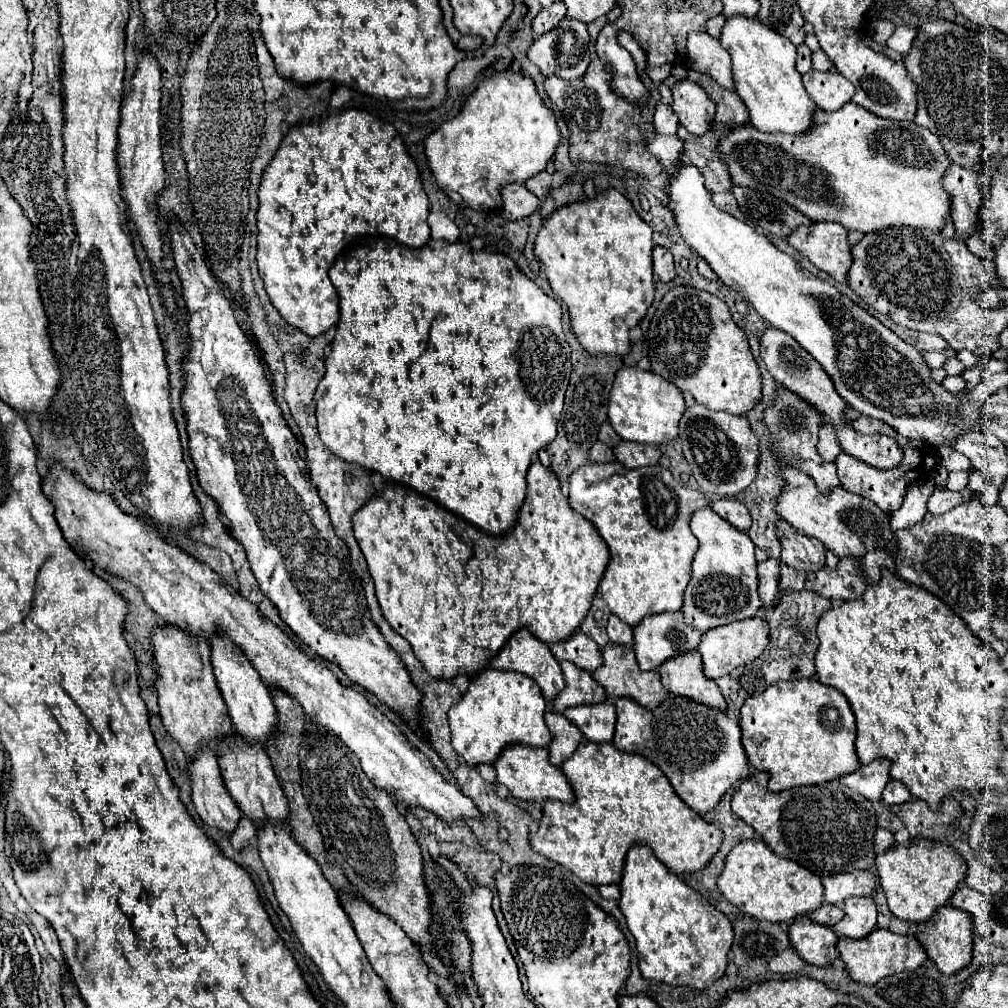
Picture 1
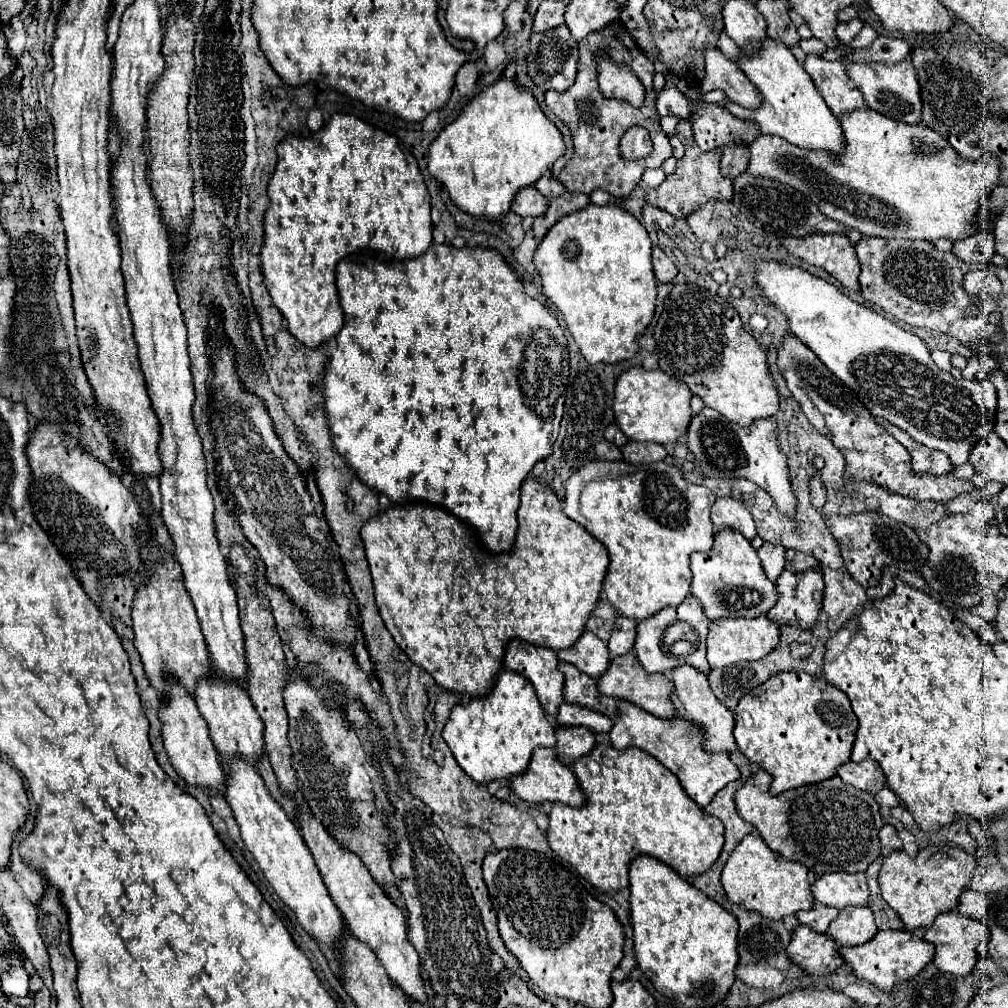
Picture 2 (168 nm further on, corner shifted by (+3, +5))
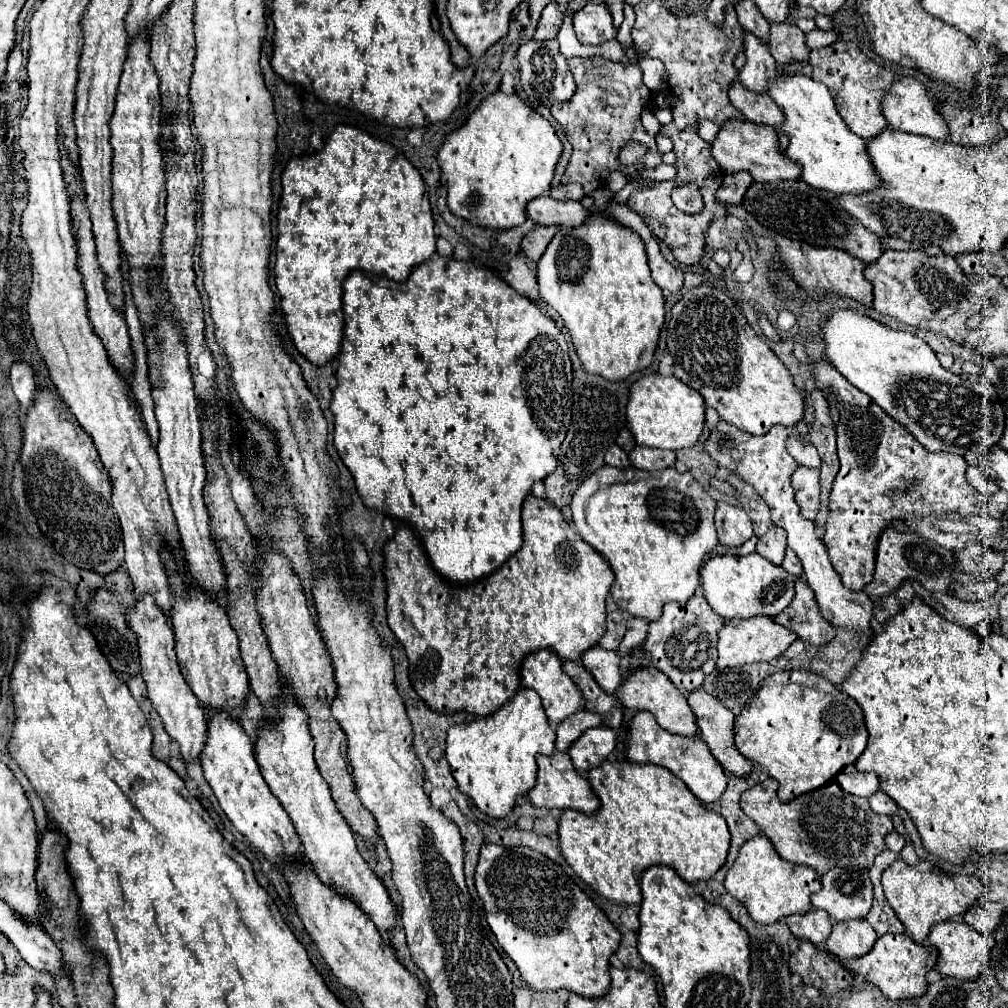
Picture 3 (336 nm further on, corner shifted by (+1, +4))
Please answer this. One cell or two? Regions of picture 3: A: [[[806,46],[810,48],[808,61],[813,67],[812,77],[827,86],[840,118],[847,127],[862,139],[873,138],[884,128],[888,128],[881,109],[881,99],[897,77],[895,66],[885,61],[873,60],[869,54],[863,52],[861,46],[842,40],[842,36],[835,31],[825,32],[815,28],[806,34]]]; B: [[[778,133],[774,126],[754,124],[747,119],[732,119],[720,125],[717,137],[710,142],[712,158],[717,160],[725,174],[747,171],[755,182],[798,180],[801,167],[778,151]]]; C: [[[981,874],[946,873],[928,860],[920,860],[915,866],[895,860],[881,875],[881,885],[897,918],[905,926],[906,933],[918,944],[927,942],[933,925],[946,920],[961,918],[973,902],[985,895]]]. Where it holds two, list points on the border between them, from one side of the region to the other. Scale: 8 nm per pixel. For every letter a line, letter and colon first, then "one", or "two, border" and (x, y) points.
A: two, border (841, 40), (834, 41), (823, 47), (810, 49)
B: one
C: one

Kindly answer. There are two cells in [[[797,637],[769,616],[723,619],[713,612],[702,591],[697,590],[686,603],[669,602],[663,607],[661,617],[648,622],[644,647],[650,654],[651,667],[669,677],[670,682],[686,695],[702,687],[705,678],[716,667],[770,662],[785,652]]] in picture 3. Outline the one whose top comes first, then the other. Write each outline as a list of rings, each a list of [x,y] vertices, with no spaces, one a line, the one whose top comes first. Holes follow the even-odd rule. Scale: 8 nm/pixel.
[[[701,590],[686,603],[669,602],[661,617],[648,622],[644,647],[650,654],[651,667],[669,677],[684,695],[702,687],[705,678],[716,669],[718,631],[723,624],[723,617],[713,612]]]
[[[754,616],[746,619],[724,619],[718,631],[716,667],[736,667],[756,662],[770,662],[778,658],[782,652],[797,639],[797,634],[773,621],[769,616]]]

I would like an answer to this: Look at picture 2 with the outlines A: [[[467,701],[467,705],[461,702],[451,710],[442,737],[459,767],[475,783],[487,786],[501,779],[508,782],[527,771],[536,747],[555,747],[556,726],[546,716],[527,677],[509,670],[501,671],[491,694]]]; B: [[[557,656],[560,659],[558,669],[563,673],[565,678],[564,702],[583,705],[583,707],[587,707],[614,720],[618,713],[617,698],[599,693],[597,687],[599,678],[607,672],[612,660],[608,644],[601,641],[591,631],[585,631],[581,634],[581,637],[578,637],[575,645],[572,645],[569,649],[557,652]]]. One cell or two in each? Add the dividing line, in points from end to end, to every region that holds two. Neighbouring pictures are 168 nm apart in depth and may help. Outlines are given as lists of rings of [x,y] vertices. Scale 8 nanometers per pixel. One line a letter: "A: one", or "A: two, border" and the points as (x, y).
A: one
B: two, border (560, 661), (564, 660), (576, 666), (597, 680)

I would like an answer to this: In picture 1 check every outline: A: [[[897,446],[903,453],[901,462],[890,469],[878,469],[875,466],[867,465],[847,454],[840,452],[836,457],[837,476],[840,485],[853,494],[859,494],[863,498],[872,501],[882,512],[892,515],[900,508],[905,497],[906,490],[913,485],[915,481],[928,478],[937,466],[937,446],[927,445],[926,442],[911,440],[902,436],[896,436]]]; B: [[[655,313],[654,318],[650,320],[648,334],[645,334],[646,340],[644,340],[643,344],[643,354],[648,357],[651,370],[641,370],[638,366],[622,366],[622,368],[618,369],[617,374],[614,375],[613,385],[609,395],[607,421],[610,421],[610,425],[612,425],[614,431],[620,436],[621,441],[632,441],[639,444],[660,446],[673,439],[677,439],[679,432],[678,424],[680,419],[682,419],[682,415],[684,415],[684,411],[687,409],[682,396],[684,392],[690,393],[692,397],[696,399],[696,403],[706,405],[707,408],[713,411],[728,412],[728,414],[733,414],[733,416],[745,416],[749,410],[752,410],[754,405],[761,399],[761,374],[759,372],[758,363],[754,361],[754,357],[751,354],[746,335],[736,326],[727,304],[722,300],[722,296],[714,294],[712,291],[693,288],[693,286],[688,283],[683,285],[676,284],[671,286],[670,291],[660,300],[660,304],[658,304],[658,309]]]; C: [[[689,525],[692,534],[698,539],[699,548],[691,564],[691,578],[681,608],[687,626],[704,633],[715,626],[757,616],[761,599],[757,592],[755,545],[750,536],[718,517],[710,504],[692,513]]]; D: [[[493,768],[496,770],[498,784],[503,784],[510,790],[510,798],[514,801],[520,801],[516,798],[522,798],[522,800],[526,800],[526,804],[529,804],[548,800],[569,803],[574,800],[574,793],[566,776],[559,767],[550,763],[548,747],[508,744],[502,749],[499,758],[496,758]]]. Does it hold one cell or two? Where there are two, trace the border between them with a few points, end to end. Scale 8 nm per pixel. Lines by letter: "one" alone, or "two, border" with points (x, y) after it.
A: one
B: two, border (650, 370), (667, 379), (681, 393)
C: one
D: one

